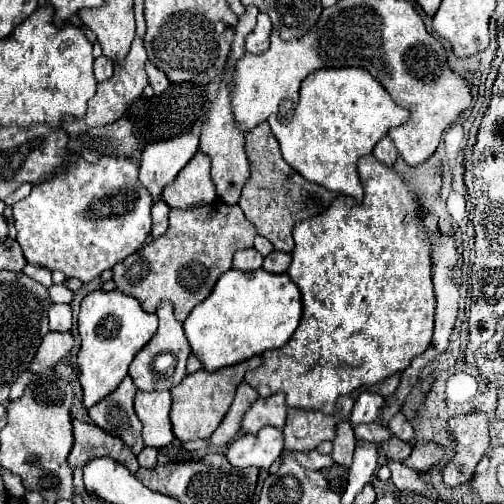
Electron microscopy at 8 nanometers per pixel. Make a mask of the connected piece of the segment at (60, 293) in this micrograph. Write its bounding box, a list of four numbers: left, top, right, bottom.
[50,284,72,302]

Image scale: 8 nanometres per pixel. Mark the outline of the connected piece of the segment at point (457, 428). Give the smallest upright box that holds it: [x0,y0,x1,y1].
[442,412,490,486]

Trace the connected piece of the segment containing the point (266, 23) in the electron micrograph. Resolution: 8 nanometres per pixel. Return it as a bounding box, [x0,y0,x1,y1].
[246,12,272,54]

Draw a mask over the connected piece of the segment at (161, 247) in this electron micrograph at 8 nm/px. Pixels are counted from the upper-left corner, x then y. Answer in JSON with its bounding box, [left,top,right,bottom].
[114,200,256,322]

